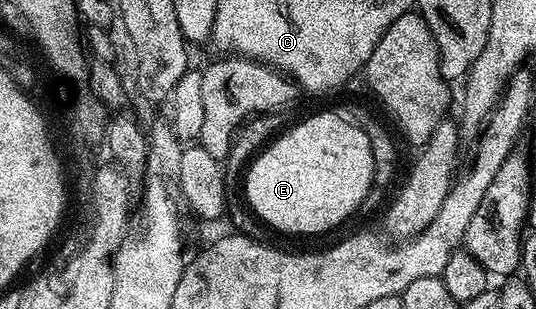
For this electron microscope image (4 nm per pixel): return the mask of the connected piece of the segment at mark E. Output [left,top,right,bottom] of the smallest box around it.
[242,113,374,233]

